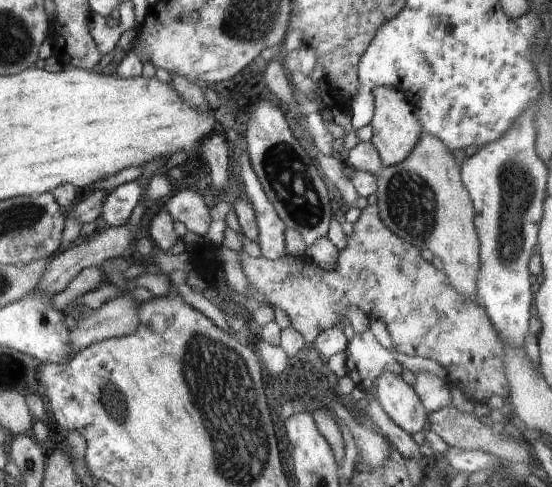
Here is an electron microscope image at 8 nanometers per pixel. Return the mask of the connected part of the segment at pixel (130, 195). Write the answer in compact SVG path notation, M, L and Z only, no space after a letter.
M140 176L136 181L116 187L102 205L102 219L111 227L123 227L129 223L133 209L142 197L142 181Z

